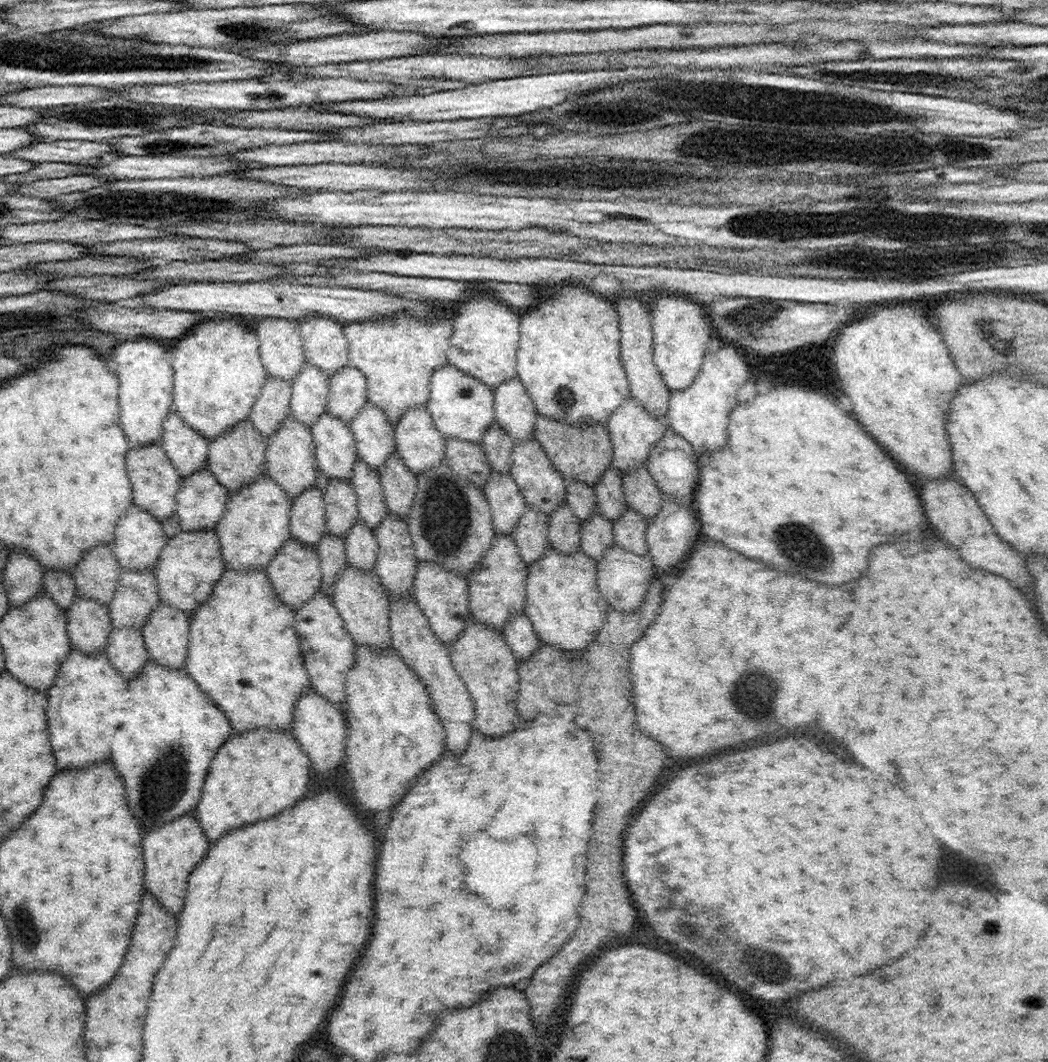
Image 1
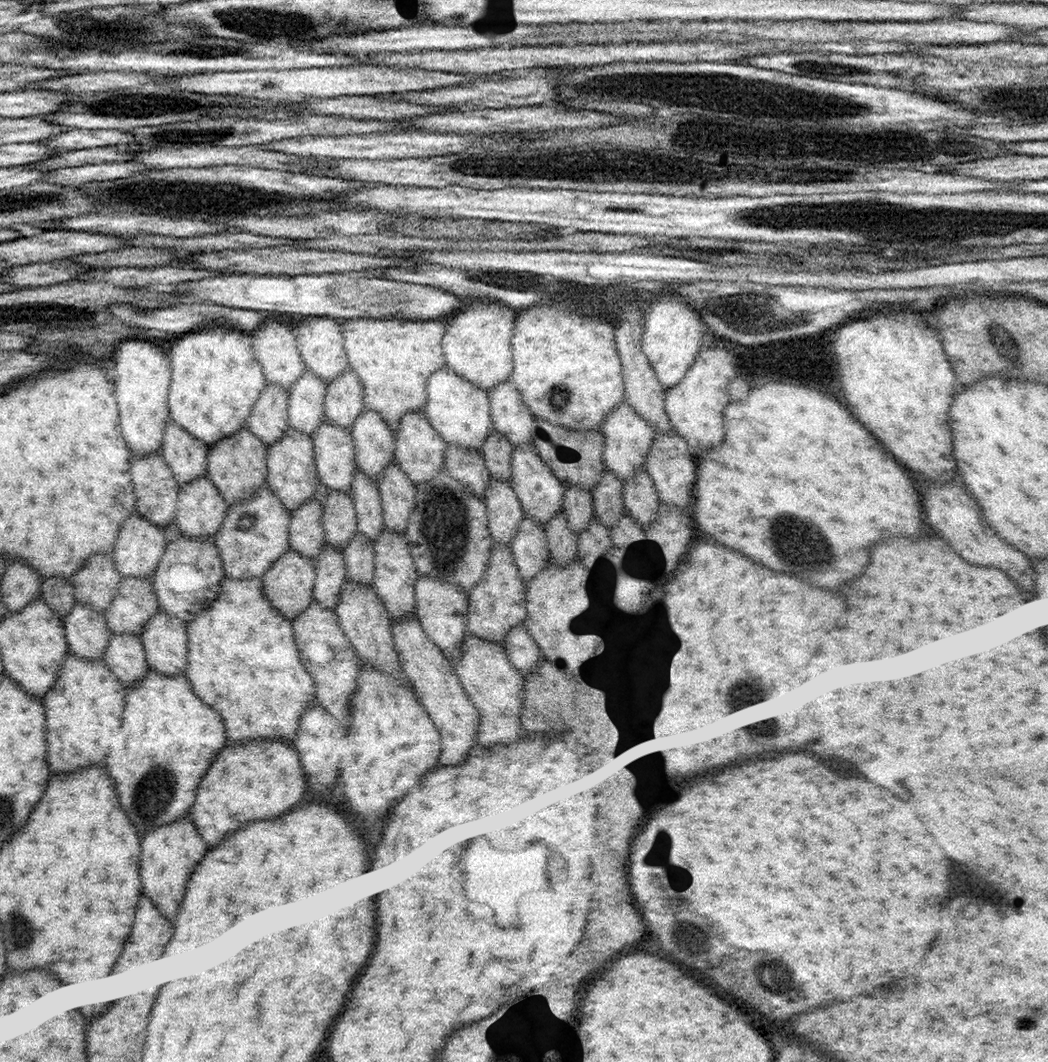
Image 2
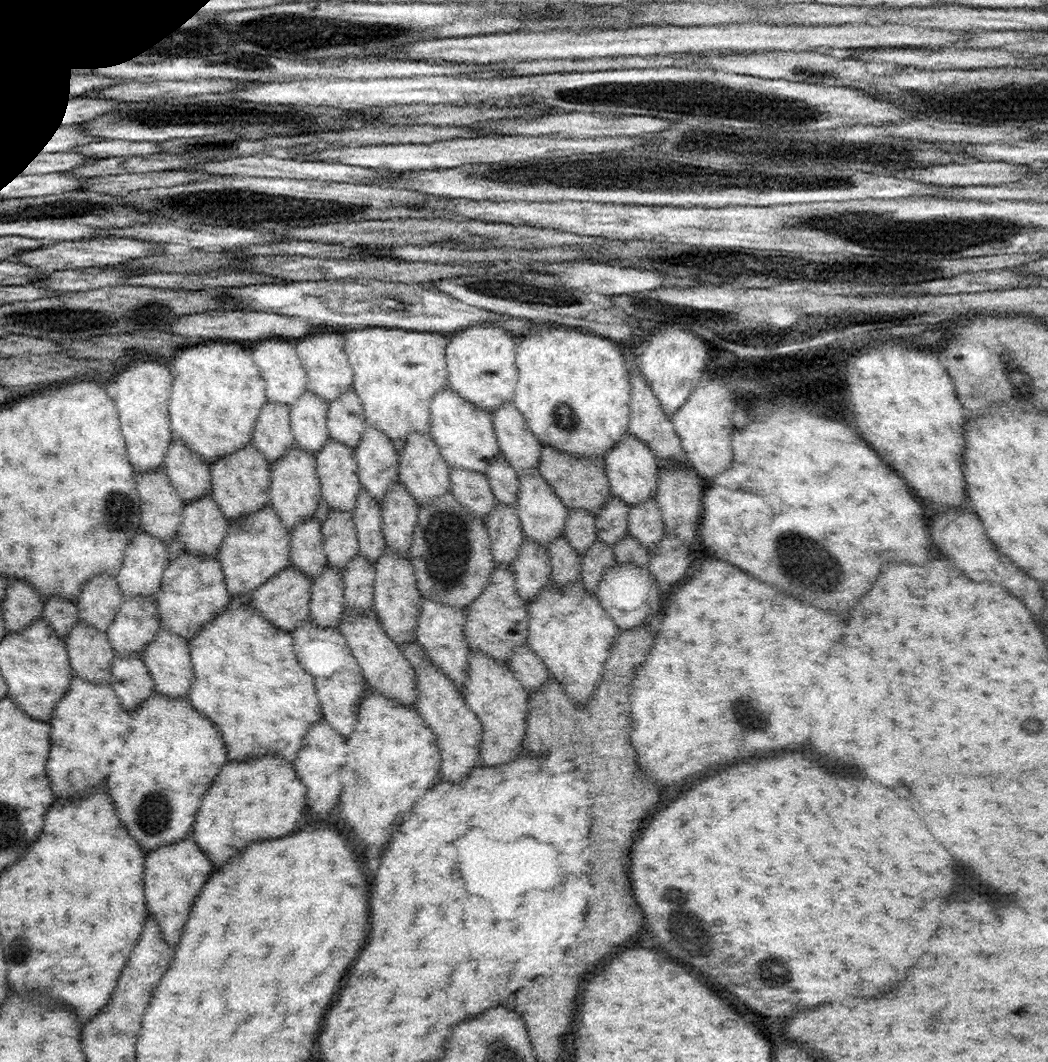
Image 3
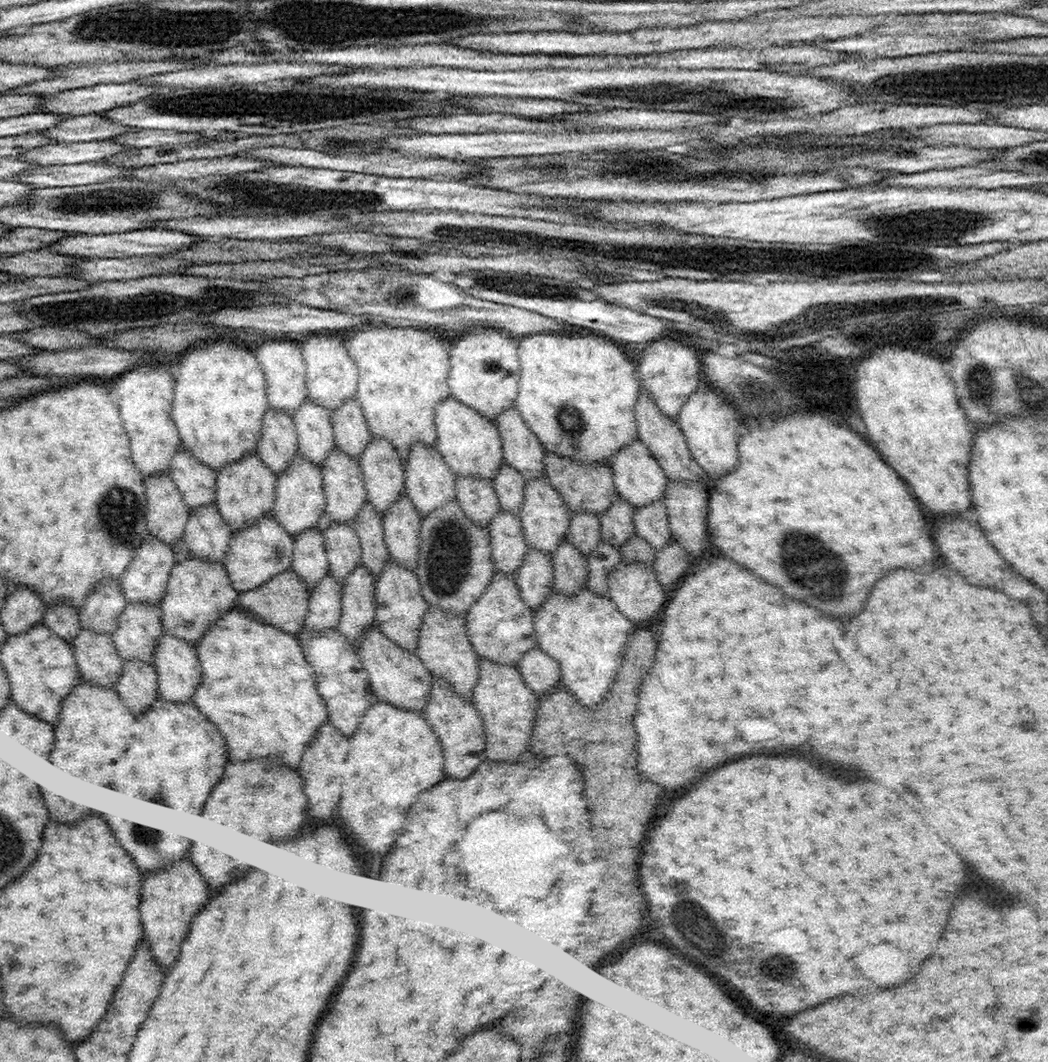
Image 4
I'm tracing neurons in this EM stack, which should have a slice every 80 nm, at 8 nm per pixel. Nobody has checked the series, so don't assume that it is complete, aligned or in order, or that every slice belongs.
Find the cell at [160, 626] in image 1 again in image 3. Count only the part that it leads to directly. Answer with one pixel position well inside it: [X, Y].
[168, 658]

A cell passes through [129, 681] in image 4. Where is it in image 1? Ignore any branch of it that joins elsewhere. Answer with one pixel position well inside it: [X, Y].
[127, 649]

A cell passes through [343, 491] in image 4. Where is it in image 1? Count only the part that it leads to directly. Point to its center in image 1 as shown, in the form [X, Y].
[337, 452]

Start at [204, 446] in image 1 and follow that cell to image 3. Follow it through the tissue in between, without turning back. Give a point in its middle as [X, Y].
[190, 474]

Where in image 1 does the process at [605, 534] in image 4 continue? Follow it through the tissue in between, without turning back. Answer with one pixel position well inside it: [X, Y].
[611, 501]

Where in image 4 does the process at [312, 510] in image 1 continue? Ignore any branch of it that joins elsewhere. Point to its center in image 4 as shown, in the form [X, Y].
[309, 562]

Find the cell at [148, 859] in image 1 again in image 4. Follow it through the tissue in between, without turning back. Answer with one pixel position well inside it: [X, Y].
[170, 898]

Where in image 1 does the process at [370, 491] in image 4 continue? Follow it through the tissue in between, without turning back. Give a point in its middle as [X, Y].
[374, 436]

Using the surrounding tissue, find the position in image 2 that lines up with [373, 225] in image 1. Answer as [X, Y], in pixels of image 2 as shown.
[370, 217]

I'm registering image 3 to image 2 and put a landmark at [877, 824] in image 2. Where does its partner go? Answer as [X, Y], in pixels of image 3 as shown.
[874, 815]

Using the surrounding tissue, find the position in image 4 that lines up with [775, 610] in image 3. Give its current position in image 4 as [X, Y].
[779, 602]

